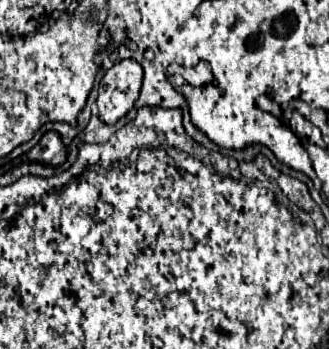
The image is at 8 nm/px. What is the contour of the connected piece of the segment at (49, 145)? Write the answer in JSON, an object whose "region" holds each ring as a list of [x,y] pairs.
{"region":[[[48,131],[38,145],[34,145],[28,155],[28,159],[32,161],[40,161],[40,163],[46,163],[46,165],[52,165],[52,167],[58,167],[66,161],[66,145],[62,143],[60,135],[56,131]]]}

